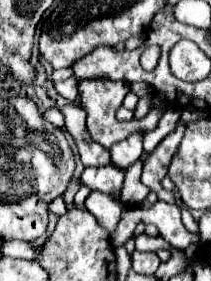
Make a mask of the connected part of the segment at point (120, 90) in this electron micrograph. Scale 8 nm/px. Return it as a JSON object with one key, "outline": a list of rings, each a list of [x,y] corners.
{"outline":[[[83,80],[79,82],[79,94],[81,94],[81,104],[87,110],[87,128],[93,136],[95,142],[99,142],[105,148],[111,148],[115,142],[127,138],[129,134],[137,131],[151,131],[157,127],[164,112],[162,109],[152,107],[149,113],[140,121],[119,121],[115,118],[117,108],[123,104],[123,98],[127,94],[127,84],[125,82],[111,82],[111,80]]]}

